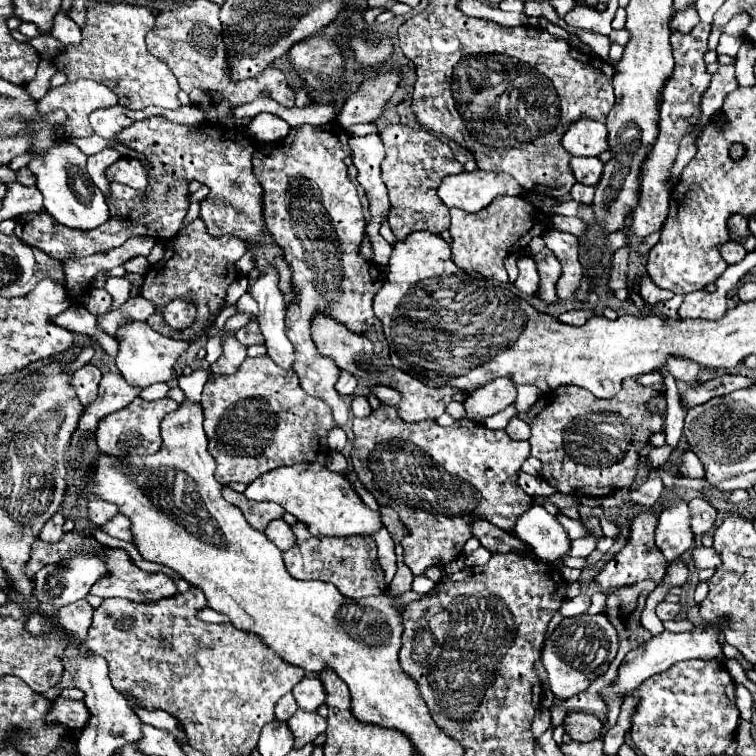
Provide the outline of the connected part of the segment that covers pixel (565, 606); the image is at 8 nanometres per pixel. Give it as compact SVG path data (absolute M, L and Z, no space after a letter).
M577 596L577 598L571 598L571 600L565 598L561 608L559 608L559 612L563 616L579 616L579 614L583 614L587 610L589 602L591 602L589 596Z

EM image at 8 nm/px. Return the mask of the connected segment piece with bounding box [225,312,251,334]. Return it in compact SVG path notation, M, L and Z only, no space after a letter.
M237 312L235 316L231 316L231 318L225 322L225 334L227 334L227 332L235 332L237 328L243 328L249 320L251 320L251 318L249 318L247 314L239 314L239 312Z

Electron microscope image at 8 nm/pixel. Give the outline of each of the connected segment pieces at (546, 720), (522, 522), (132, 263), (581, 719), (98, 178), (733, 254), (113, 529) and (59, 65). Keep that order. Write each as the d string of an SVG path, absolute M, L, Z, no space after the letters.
M539 708L537 716L533 718L533 734L535 734L535 738L539 738L549 726L551 726L551 712L549 712L549 708Z
M533 504L529 512L517 518L517 524L513 526L511 534L529 544L529 548L543 562L553 562L569 550L567 532L559 524L559 520L553 518L539 504Z
M135 256L135 258L127 260L127 262L123 264L123 268L125 268L127 272L145 274L145 272L147 272L147 268L149 268L149 262L147 262L147 258L145 258L145 256Z
M569 712L563 720L565 734L575 742L591 742L601 736L601 720L587 712Z
M103 150L99 154L89 156L89 160L87 160L89 176L99 186L99 189L104 195L109 191L109 180L105 178L105 168L111 166L117 158L121 158L121 154L117 150Z
M735 240L727 242L725 246L721 246L721 256L725 258L727 264L737 264L745 254L747 254L747 250L741 244L737 244Z
M117 514L113 520L109 520L105 526L101 526L101 530L113 538L125 540L125 542L133 542L133 534L131 534L131 524L129 518Z
M91 2L87 6L85 26L81 28L83 40L75 46L65 46L63 52L53 56L55 70L67 76L67 84L73 84L81 78L89 78L101 84L107 84L117 96L119 104L125 108L141 110L147 106L161 106L177 110L181 108L177 92L179 82L165 62L149 54L145 36L155 24L155 12L147 6L133 4L107 4Z

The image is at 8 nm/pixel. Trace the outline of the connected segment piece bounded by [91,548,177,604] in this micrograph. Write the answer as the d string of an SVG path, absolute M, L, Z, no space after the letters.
M117 548L115 552L111 550L107 560L111 576L99 580L91 588L91 594L99 598L121 596L131 602L147 604L177 594L177 586L169 576L165 576L163 572L145 572L137 568L131 562L129 554L121 548Z

